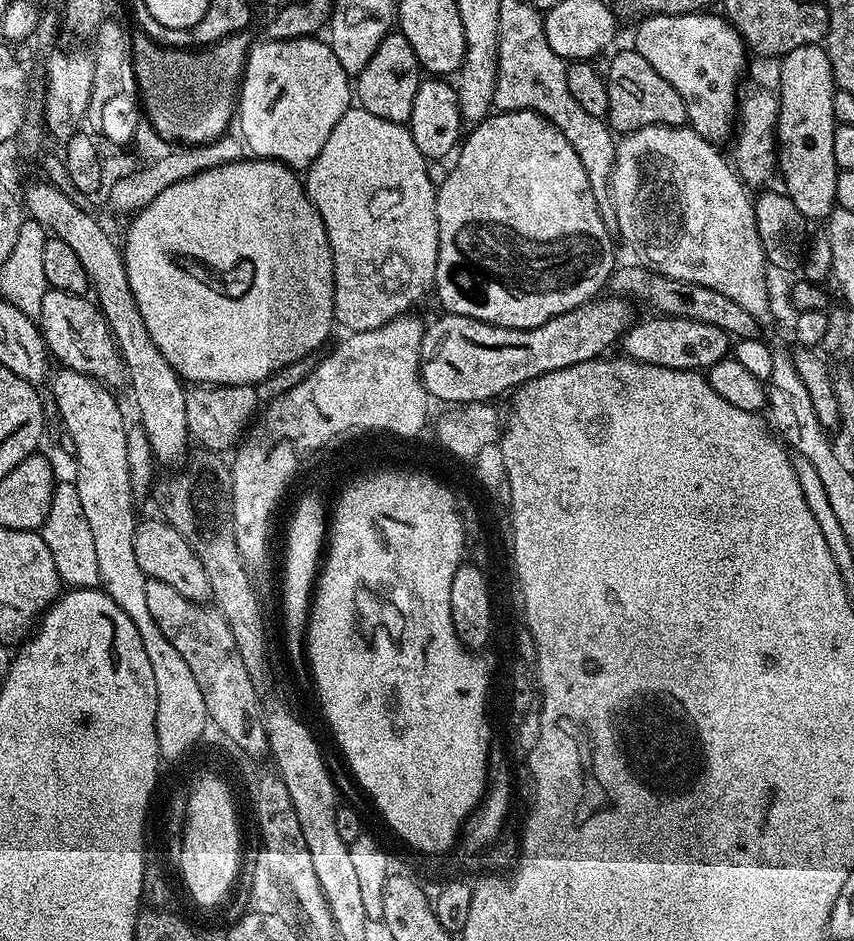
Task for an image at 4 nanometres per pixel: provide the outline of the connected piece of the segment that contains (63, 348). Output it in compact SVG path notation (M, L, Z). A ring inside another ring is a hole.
M49 290L42 298L38 327L57 365L92 376L105 386L115 386L119 380L121 383L125 379L126 369L120 363L120 351L116 349L106 318L87 295L75 296L69 292Z

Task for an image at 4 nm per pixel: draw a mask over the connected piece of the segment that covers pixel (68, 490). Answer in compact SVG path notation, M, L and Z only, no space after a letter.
M60 481L53 487L51 505L40 529L43 541L50 547L54 564L58 568L61 581L69 587L78 590L90 590L99 585L98 558L96 558L95 543L82 512L82 504L78 490L73 481Z

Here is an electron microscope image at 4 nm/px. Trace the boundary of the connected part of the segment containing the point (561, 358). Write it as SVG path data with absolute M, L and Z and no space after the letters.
M604 294L597 299L587 300L580 308L558 314L558 318L546 322L541 328L503 328L469 316L440 314L433 324L429 323L424 329L420 351L420 380L433 401L449 400L448 404L452 406L495 401L495 396L508 391L511 393L527 380L533 380L547 372L569 368L578 362L601 359L609 351L607 348L611 344L613 347L632 327L632 308L634 309L633 301Z

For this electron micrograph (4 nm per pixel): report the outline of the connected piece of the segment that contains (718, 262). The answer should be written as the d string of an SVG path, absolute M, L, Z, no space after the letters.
M655 124L621 135L616 145L612 179L608 182L616 215L615 231L658 274L687 284L710 286L710 290L726 294L742 310L754 314L759 324L768 326L772 320L772 300L768 297L770 265L758 238L752 209L754 200L725 153L723 156L716 148L719 147L713 141L702 138L690 126L668 128Z

